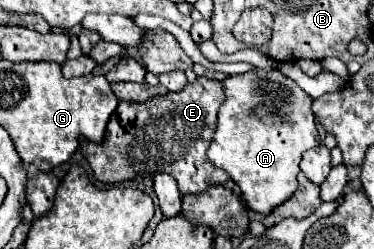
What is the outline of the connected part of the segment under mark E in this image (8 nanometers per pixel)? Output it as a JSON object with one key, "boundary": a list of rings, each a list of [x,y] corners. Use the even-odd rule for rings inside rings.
{"boundary":[[[196,78],[194,84],[188,84],[180,92],[168,92],[164,96],[150,98],[142,104],[126,104],[120,102],[116,112],[110,116],[104,140],[102,142],[92,142],[82,138],[80,140],[80,150],[90,162],[96,180],[104,184],[118,184],[124,180],[132,180],[136,176],[156,176],[160,172],[166,172],[176,178],[178,188],[182,194],[198,194],[206,192],[210,186],[218,186],[226,180],[226,174],[218,168],[212,166],[212,162],[206,156],[206,148],[214,136],[216,130],[216,114],[218,108],[224,102],[224,92],[218,80],[208,80],[208,78]]]}

